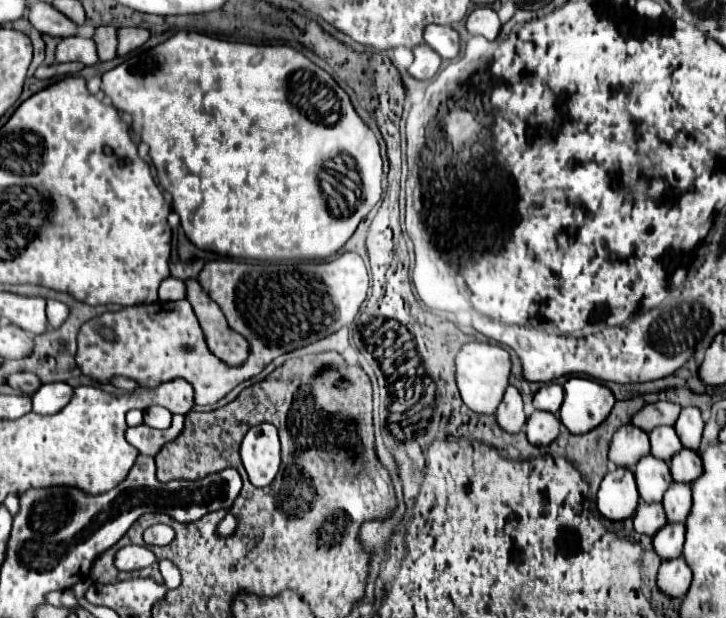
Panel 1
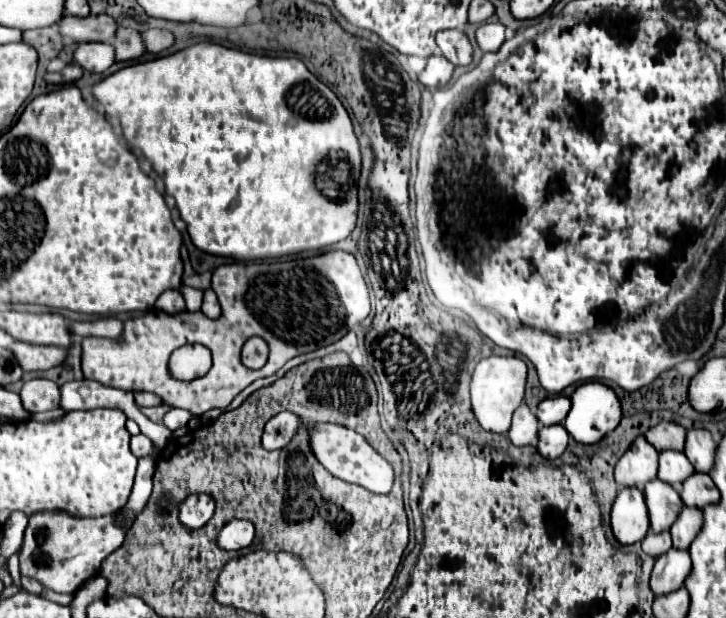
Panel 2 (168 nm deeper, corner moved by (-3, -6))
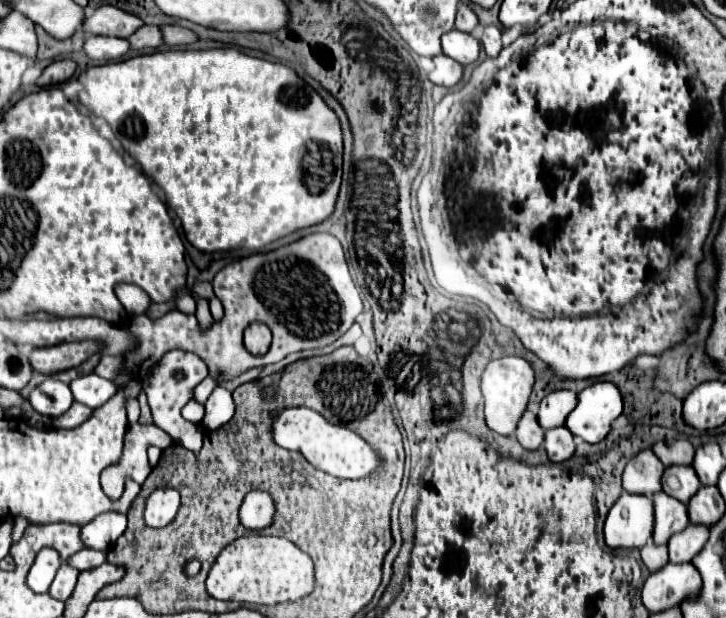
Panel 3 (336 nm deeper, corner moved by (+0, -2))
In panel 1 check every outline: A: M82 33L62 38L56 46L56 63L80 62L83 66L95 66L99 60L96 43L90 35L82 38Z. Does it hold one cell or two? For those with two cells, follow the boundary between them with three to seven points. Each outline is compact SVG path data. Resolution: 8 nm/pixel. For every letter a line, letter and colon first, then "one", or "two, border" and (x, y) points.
A: one

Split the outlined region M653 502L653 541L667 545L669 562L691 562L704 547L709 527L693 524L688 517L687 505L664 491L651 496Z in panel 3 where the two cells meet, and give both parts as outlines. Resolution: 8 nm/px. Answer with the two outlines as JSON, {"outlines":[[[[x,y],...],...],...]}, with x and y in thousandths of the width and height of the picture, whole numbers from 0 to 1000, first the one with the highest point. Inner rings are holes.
{"outlines":[[[[915,794],[904,796],[897,809],[901,833],[898,872],[906,882],[919,882],[921,869],[938,861],[950,845],[946,817]]],[[[949,845],[938,861],[927,862],[919,877],[921,909],[952,909],[970,885],[977,869],[977,853],[971,848]]]]}

